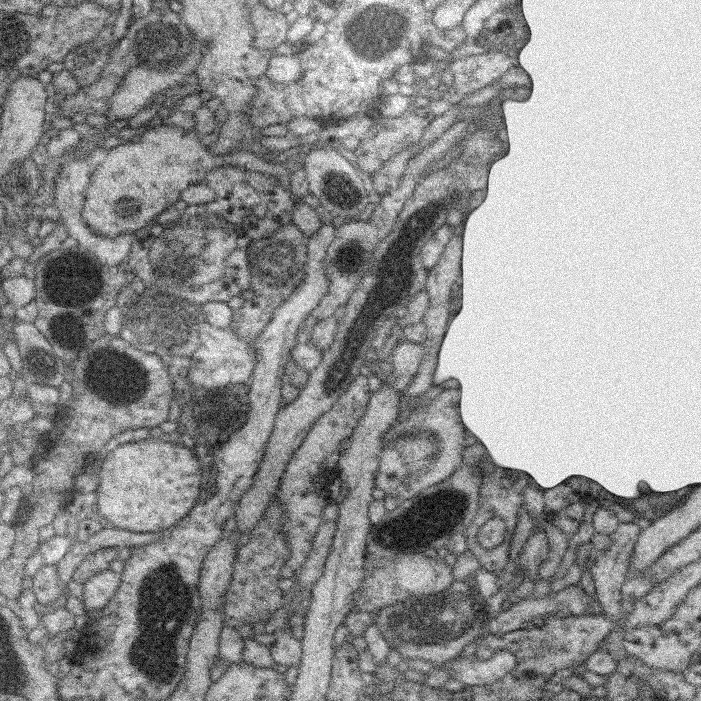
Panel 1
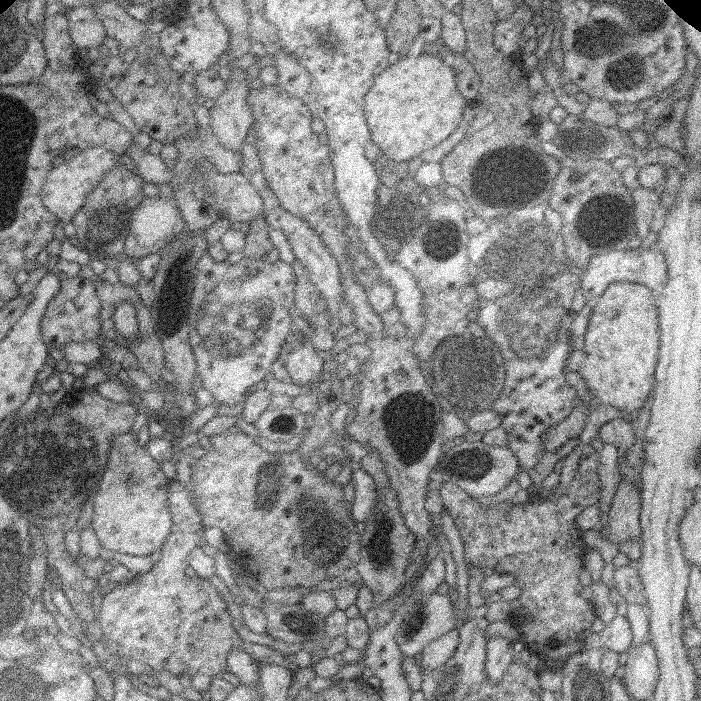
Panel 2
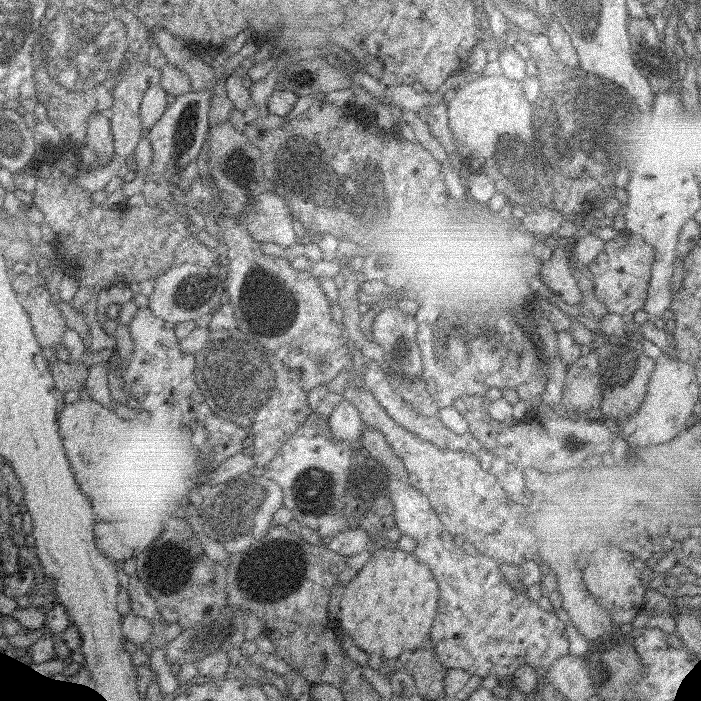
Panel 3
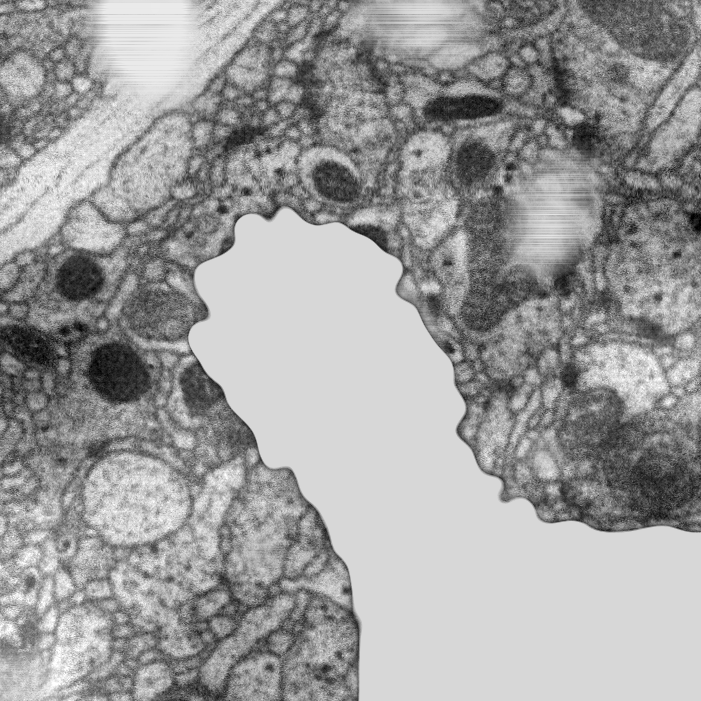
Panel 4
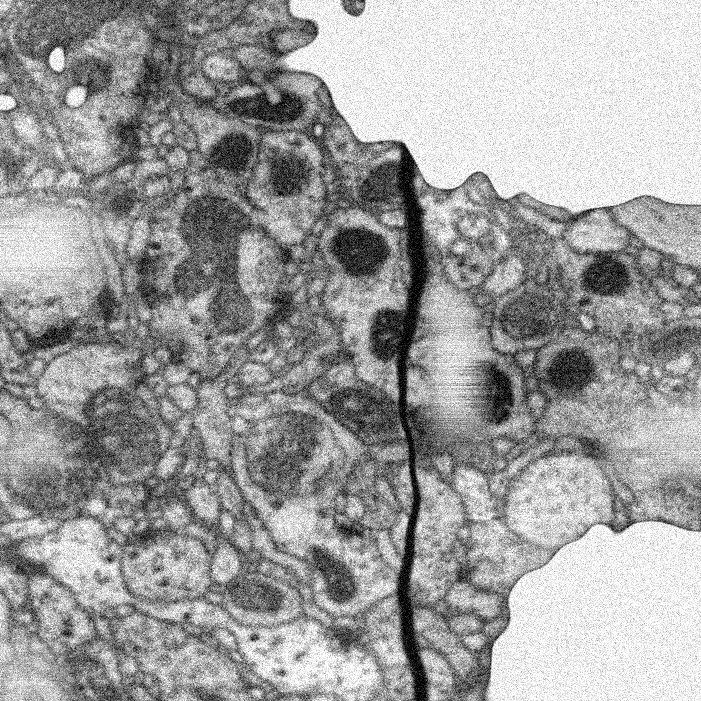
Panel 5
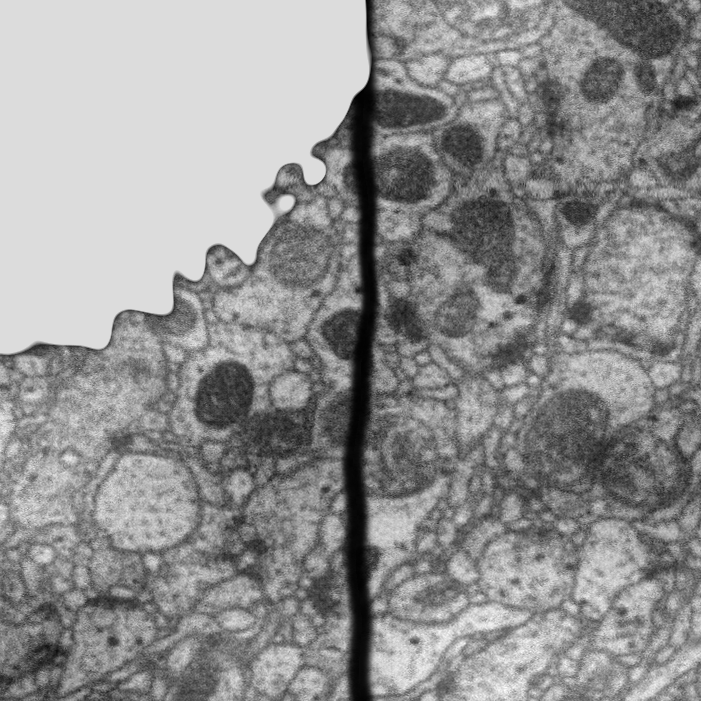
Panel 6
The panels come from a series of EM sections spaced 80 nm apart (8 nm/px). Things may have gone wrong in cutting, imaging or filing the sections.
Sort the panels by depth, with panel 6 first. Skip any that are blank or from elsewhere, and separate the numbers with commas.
6, 5, 4, 3, 2, 1

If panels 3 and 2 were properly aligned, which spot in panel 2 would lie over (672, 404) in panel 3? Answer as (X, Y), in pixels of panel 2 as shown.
(75, 176)

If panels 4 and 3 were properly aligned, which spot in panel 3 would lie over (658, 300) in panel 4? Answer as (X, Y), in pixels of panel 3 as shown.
(437, 51)

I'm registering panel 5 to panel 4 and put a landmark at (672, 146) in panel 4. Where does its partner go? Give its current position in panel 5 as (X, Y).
(34, 146)

